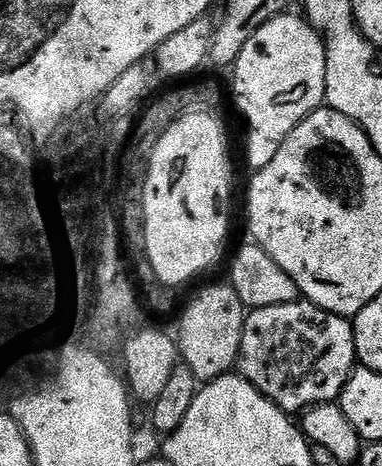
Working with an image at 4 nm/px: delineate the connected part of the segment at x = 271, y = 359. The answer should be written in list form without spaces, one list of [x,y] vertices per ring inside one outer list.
[[[304,298],[252,309],[245,317],[240,344],[236,371],[286,414],[340,401],[343,386],[359,364],[352,323]]]

